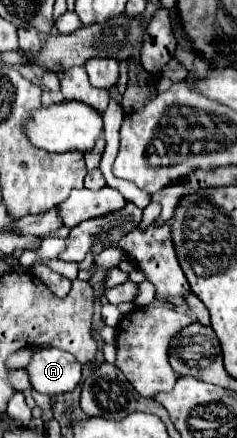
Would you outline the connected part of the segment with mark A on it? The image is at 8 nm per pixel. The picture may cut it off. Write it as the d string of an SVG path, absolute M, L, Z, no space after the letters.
M45 347L41 351L35 349L27 371L33 389L47 395L73 391L81 381L79 361L71 353L53 347Z

